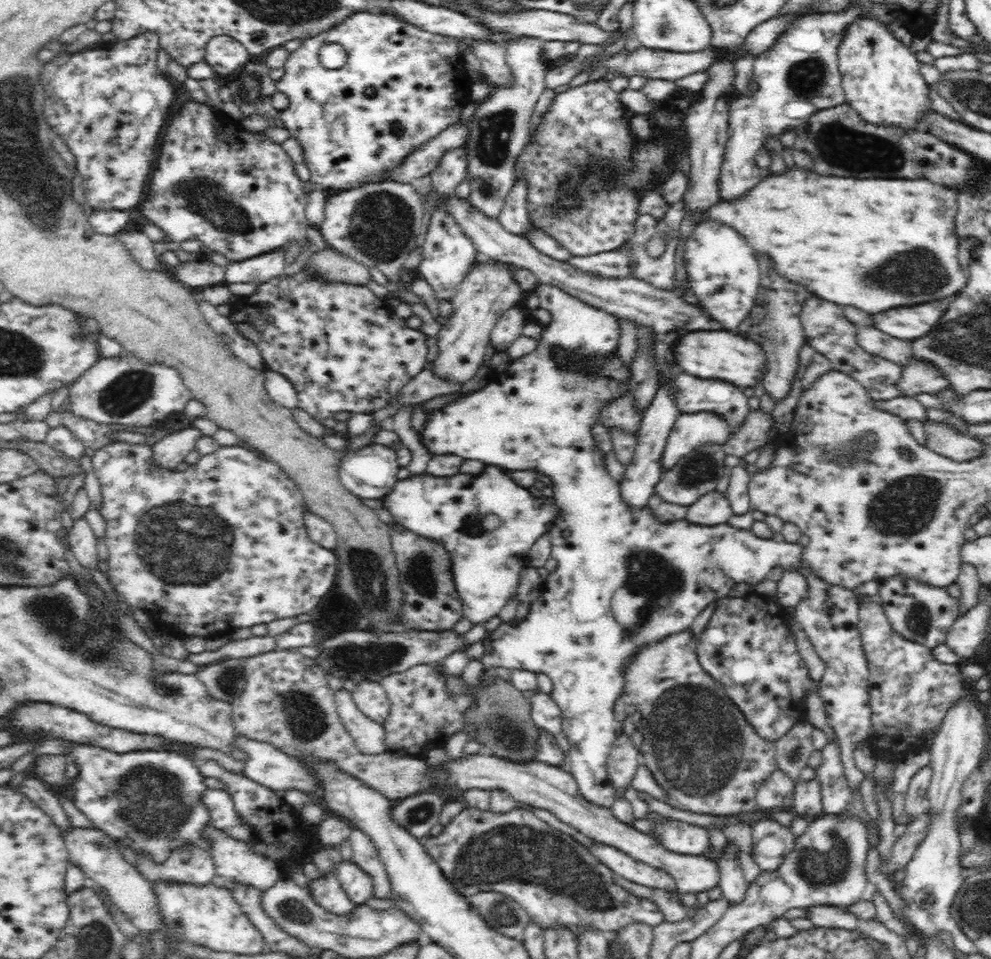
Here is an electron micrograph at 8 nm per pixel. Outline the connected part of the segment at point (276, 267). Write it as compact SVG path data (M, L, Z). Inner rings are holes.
M286 248L270 250L268 254L260 254L246 260L231 261L225 267L225 283L236 282L268 282L276 276L281 276L286 268L284 255Z

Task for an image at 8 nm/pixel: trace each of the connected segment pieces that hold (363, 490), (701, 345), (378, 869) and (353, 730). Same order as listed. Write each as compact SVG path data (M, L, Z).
M372 443L360 450L346 452L338 465L339 480L352 494L360 498L384 498L399 481L398 470L401 466L396 461L398 454L394 445L385 446Z
M690 332L682 336L682 342L676 346L676 364L698 378L718 378L726 380L734 386L752 388L758 378L764 376L766 356L762 348L746 338L740 338L730 332Z
M352 829L349 837L351 851L353 852L351 861L366 871L372 879L374 898L391 898L390 879L386 874L386 867L380 860L378 849L374 847L372 840L360 829Z
M344 688L335 692L335 704L345 729L350 733L362 754L387 755L382 724L362 714L356 707L350 692Z

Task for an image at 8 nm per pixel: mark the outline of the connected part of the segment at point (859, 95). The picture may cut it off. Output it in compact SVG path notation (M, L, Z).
M858 18L846 26L838 46L838 68L845 102L862 120L876 126L923 130L919 121L931 109L929 85L920 71L921 62L911 47L892 35L891 29L875 18Z

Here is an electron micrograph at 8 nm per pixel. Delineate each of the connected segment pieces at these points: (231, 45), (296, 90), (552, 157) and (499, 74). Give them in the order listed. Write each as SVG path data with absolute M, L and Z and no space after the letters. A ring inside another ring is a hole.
M224 34L214 36L207 42L203 60L212 66L214 74L226 77L250 62L251 56L241 42Z
M362 10L356 14L350 14L344 22L338 22L330 30L316 34L312 38L303 39L298 50L291 52L284 63L284 76L276 82L277 91L285 94L290 101L290 106L283 112L278 112L279 119L284 123L285 128L289 130L291 137L296 139L304 151L304 162L309 168L309 181L316 184L318 188L329 191L348 190L360 187L366 183L382 182L387 180L387 174L404 157L409 156L417 150L426 141L437 138L442 130L453 126L459 122L462 108L472 102L471 85L472 80L464 67L464 59L458 52L458 39L446 36L444 34L432 34L426 32L409 22L404 22L397 18L395 14L374 14L369 10ZM338 43L346 50L346 64L340 70L328 70L320 64L319 50L325 44Z
M608 80L585 83L582 86L570 88L556 95L550 108L542 117L542 123L534 130L534 136L529 138L529 145L518 156L515 170L515 182L524 178L527 184L527 209L530 223L536 225L548 236L559 242L571 256L590 256L602 252L615 251L630 241L634 234L636 220L641 216L638 211L641 200L630 187L604 187L604 182L612 176L614 170L626 172L633 145L637 141L630 130L628 112L618 98L618 93L612 91ZM568 178L569 190L579 196L581 205L578 210L566 207L566 212L559 212L556 200L560 198L560 182Z
M476 40L470 44L474 56L481 62L481 72L492 85L510 86L512 72L509 70L502 44L486 40Z

